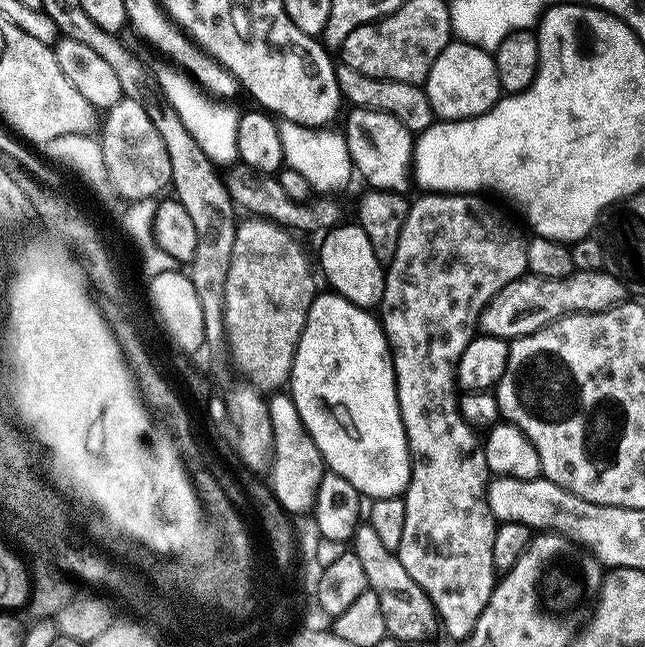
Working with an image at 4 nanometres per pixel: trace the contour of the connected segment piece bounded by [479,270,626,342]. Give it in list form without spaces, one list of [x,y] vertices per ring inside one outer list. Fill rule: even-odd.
[[[574,270],[566,278],[542,278],[525,274],[504,286],[494,296],[480,316],[479,327],[487,335],[499,336],[500,339],[511,342],[520,336],[534,334],[539,328],[545,328],[547,324],[553,324],[555,320],[570,316],[573,312],[605,312],[608,308],[625,303],[624,288],[625,281],[606,270]]]

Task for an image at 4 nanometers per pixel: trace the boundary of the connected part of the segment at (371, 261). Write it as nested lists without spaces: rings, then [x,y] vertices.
[[[341,222],[337,224],[336,227],[330,228],[328,229],[327,232],[323,233],[321,240],[324,240],[324,241],[322,241],[320,244],[320,264],[318,260],[318,268],[319,268],[319,271],[322,273],[322,276],[323,276],[322,271],[324,271],[325,278],[328,279],[330,283],[332,283],[331,291],[335,293],[335,295],[346,297],[351,304],[357,304],[357,306],[359,306],[360,308],[367,308],[369,310],[372,310],[372,309],[375,309],[377,305],[381,303],[381,300],[383,298],[386,268],[385,268],[385,265],[380,264],[378,262],[378,254],[374,254],[374,249],[370,247],[370,238],[366,238],[366,230],[362,230],[359,226],[359,223],[356,223],[356,222],[352,222],[352,224],[348,224],[348,223],[349,222]]]

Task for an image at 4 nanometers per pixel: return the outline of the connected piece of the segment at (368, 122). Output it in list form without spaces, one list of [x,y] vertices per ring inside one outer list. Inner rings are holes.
[[[352,108],[342,135],[348,142],[352,167],[368,183],[367,187],[381,192],[407,193],[410,169],[414,164],[414,136],[390,114],[365,108]]]

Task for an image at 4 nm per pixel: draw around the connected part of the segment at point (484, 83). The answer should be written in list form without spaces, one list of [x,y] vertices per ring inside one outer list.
[[[449,42],[446,50],[442,50],[442,54],[438,54],[434,66],[430,66],[430,74],[426,81],[426,91],[430,98],[433,113],[440,120],[475,120],[483,112],[489,112],[502,96],[493,53],[473,44]]]

